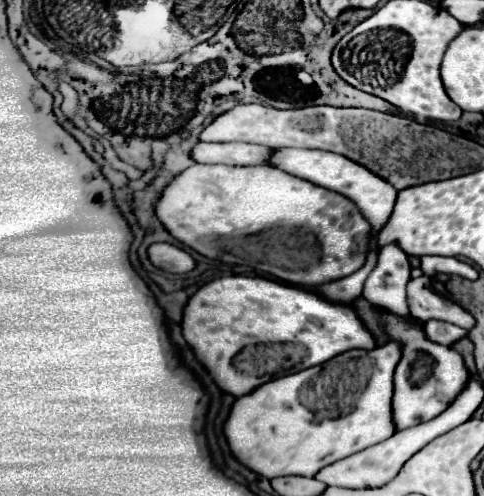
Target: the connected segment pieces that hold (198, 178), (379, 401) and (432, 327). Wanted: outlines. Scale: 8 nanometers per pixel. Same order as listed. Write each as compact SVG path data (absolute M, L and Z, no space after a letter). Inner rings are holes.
M193 164L163 188L155 204L155 216L177 242L189 246L193 252L211 260L249 266L275 280L301 284L333 282L359 270L367 258L369 226L357 206L335 192L317 188L295 176L285 176L285 172L269 166Z
M385 344L375 350L359 354L355 360L349 362L349 352L339 354L325 364L313 366L309 370L289 374L267 384L261 384L253 392L237 398L229 410L229 416L223 424L223 434L229 444L231 454L249 470L257 472L259 476L273 480L277 476L305 476L313 478L321 468L347 458L355 452L361 452L369 446L379 444L381 440L391 438L397 428L393 422L393 368L399 360L399 346ZM349 370L367 370L367 388L363 388L357 396L357 418L349 418Z
M429 318L425 322L425 332L431 340L437 340L439 344L445 344L445 346L451 346L455 340L459 340L467 334L467 330L451 324L451 322L435 320L435 318Z

